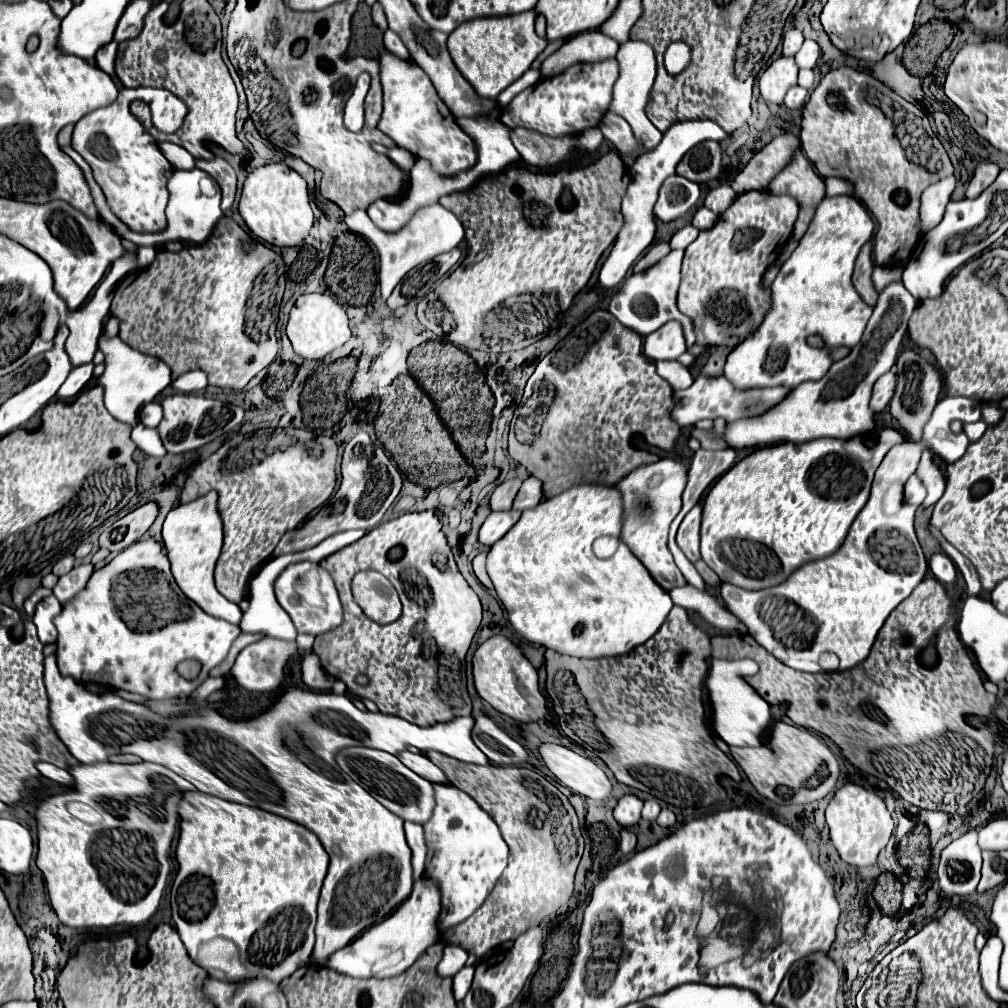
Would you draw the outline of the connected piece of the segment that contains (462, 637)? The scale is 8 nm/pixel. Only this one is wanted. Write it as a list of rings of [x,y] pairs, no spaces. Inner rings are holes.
[[[435,510],[401,514],[399,518],[377,526],[375,530],[367,532],[355,544],[341,548],[339,552],[321,560],[321,568],[325,568],[331,574],[331,578],[337,586],[337,592],[341,596],[343,610],[345,610],[343,624],[339,628],[323,634],[319,650],[315,650],[321,656],[323,668],[333,678],[343,680],[353,694],[373,700],[381,712],[401,716],[401,718],[405,718],[417,726],[433,726],[439,722],[449,722],[461,714],[469,714],[467,710],[461,712],[459,708],[447,706],[437,696],[437,690],[435,690],[435,686],[437,686],[437,658],[439,658],[439,654],[457,654],[459,660],[465,658],[465,654],[471,646],[471,640],[473,640],[473,636],[481,624],[481,602],[479,602],[477,594],[471,590],[471,586],[467,584],[467,580],[457,570],[451,548],[447,546],[447,538],[441,530],[441,520],[435,514]],[[395,546],[403,548],[403,556],[399,560],[389,560],[389,550]],[[361,570],[381,572],[383,576],[389,578],[389,582],[399,592],[399,598],[403,604],[403,614],[395,622],[385,624],[385,626],[375,624],[373,620],[369,620],[363,614],[363,610],[353,600],[351,580]]]

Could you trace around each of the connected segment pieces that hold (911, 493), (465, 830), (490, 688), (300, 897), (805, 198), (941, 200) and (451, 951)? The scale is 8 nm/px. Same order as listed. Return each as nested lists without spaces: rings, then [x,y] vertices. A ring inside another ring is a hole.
[[[911,476],[905,484],[905,502],[919,506],[925,498],[925,486],[919,482],[917,476]]]
[[[433,784],[437,806],[431,820],[423,826],[427,840],[425,878],[431,878],[441,892],[441,914],[437,928],[441,936],[467,920],[489,896],[507,866],[509,848],[497,822],[471,796],[453,784]]]
[[[493,636],[477,648],[477,652],[473,654],[473,678],[477,694],[497,712],[507,714],[519,722],[537,722],[545,718],[547,700],[539,692],[537,670],[505,636]]]
[[[187,792],[179,804],[179,816],[181,816],[181,824],[179,824],[181,834],[179,834],[179,844],[177,844],[177,852],[175,852],[175,858],[179,862],[179,870],[177,870],[177,876],[175,876],[173,886],[171,886],[171,914],[173,914],[175,928],[181,936],[181,942],[185,944],[189,956],[195,960],[199,944],[221,936],[221,938],[229,938],[237,944],[241,964],[245,964],[249,968],[249,978],[267,978],[267,980],[273,980],[275,984],[279,984],[283,978],[291,976],[299,966],[307,964],[311,950],[313,950],[313,944],[315,944],[313,928],[315,928],[315,920],[317,920],[319,890],[321,890],[323,878],[327,874],[327,864],[329,864],[329,856],[321,848],[319,838],[313,832],[309,832],[305,826],[299,826],[297,822],[291,822],[291,820],[281,818],[277,814],[269,814],[269,812],[257,807],[227,802],[227,800],[221,800],[221,798],[215,798],[211,794],[203,794],[203,792]]]
[[[799,150],[791,164],[787,164],[769,184],[769,192],[793,196],[799,204],[799,216],[793,230],[793,240],[799,240],[813,218],[815,208],[825,198],[825,182],[817,176],[807,156]]]
[[[943,178],[921,194],[921,208],[919,208],[919,234],[925,236],[931,228],[935,228],[945,212],[945,204],[949,202],[949,196],[955,188],[955,178]]]
[[[447,944],[443,960],[437,966],[437,972],[439,976],[455,976],[465,966],[465,962],[467,962],[467,952],[457,944],[455,946]]]

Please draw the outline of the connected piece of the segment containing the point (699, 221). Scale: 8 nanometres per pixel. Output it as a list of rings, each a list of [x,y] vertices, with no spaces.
[[[705,206],[697,208],[697,212],[695,212],[695,216],[693,216],[693,224],[695,224],[695,228],[699,228],[699,230],[711,228],[711,226],[715,224],[715,220],[717,220],[717,214],[713,214],[711,210],[707,210]]]

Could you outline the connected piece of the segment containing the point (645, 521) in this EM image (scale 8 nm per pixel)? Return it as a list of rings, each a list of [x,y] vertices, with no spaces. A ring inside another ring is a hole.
[[[663,458],[655,464],[637,468],[617,484],[617,488],[623,492],[623,508],[625,508],[621,540],[631,548],[631,552],[651,572],[655,582],[665,590],[685,584],[685,578],[675,566],[673,556],[667,548],[669,524],[681,510],[683,484],[687,484],[687,468],[681,462],[675,462],[671,458]]]

